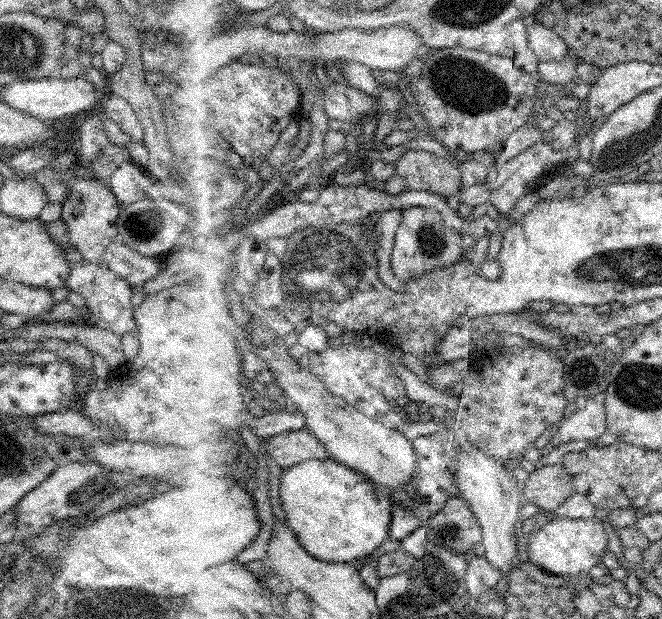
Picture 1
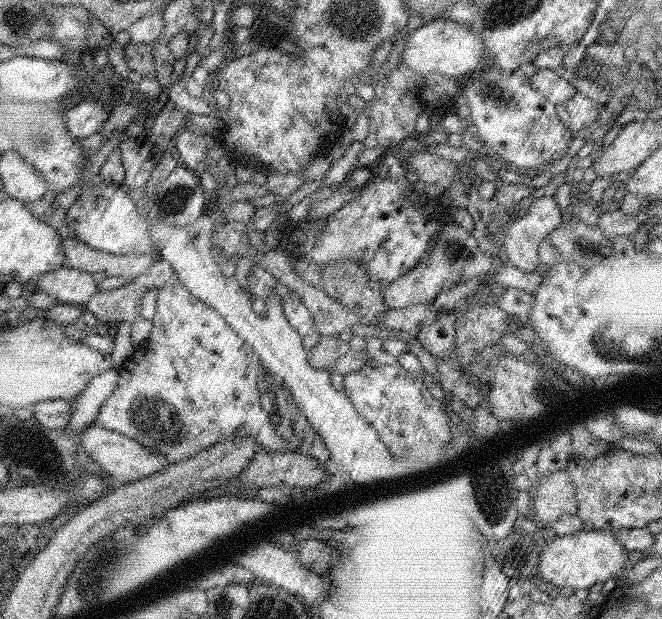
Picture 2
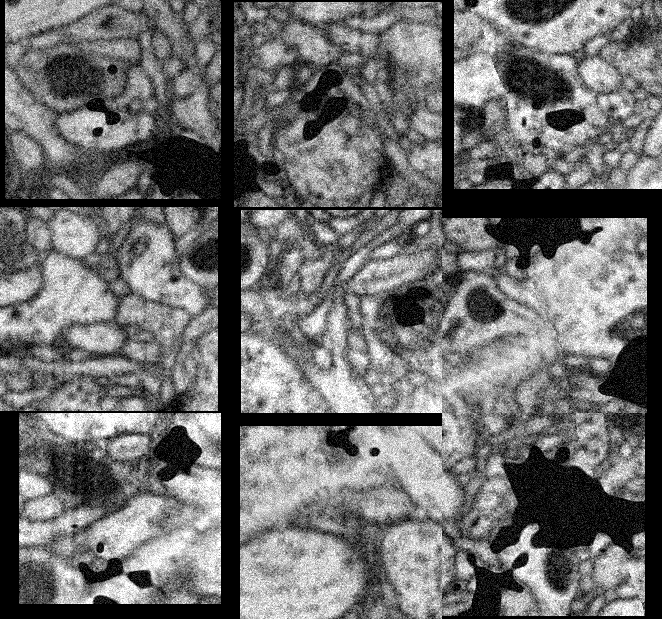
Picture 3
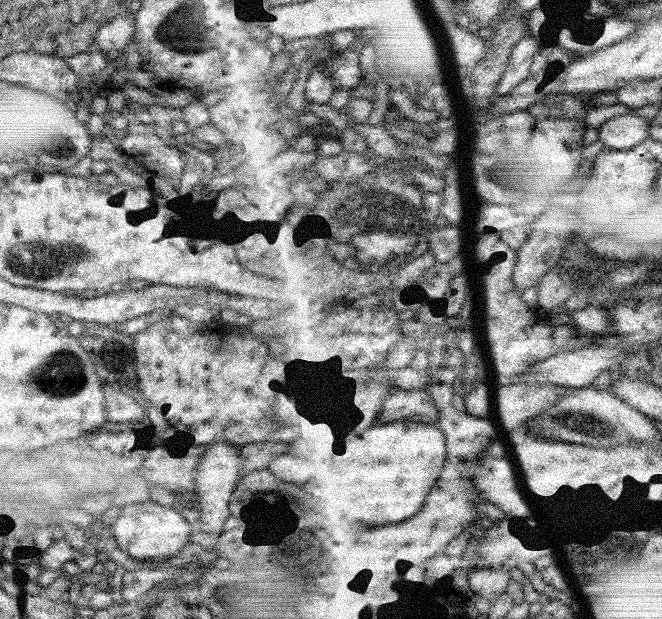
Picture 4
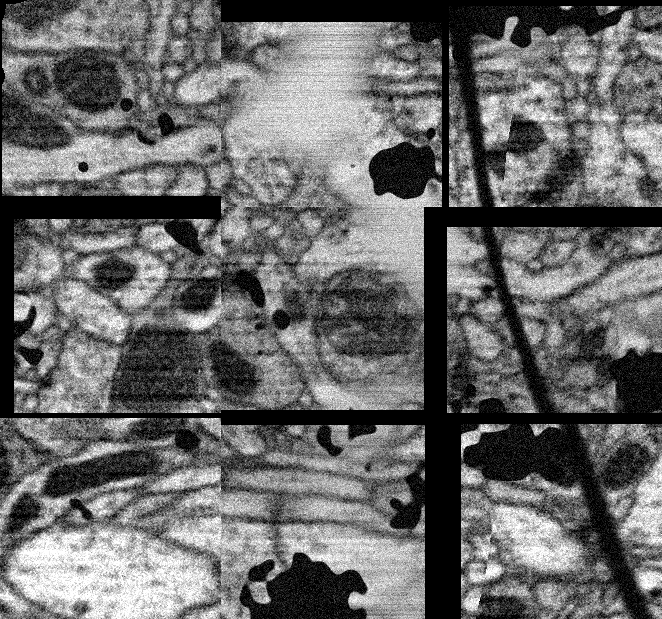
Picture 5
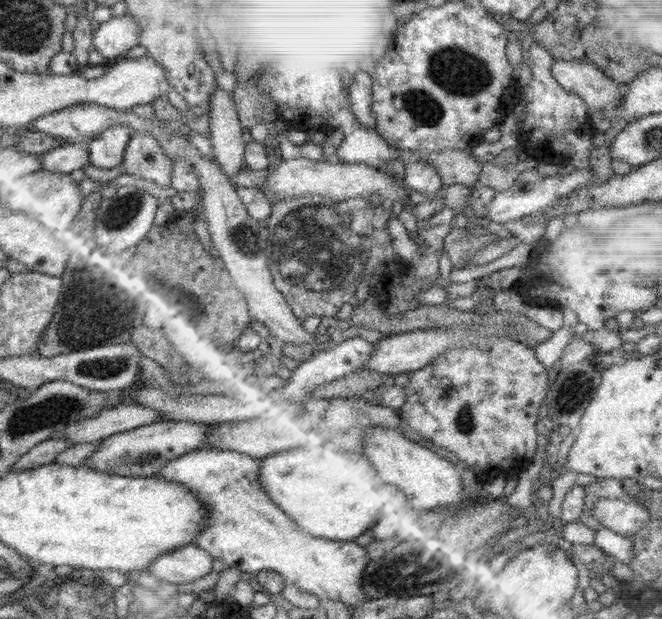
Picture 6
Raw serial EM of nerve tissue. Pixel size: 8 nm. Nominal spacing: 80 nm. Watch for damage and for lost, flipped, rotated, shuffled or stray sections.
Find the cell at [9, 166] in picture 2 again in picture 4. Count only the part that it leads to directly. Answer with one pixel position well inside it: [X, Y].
[626, 132]

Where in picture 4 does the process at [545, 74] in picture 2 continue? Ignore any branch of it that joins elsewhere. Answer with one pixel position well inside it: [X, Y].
[117, 34]

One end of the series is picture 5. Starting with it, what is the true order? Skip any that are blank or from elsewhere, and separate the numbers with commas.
5, 6, 4, 1, 3, 2

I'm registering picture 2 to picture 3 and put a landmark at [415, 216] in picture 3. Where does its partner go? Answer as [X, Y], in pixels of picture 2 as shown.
[352, 166]

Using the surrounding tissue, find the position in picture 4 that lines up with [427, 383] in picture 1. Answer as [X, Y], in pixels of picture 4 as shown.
[267, 313]

